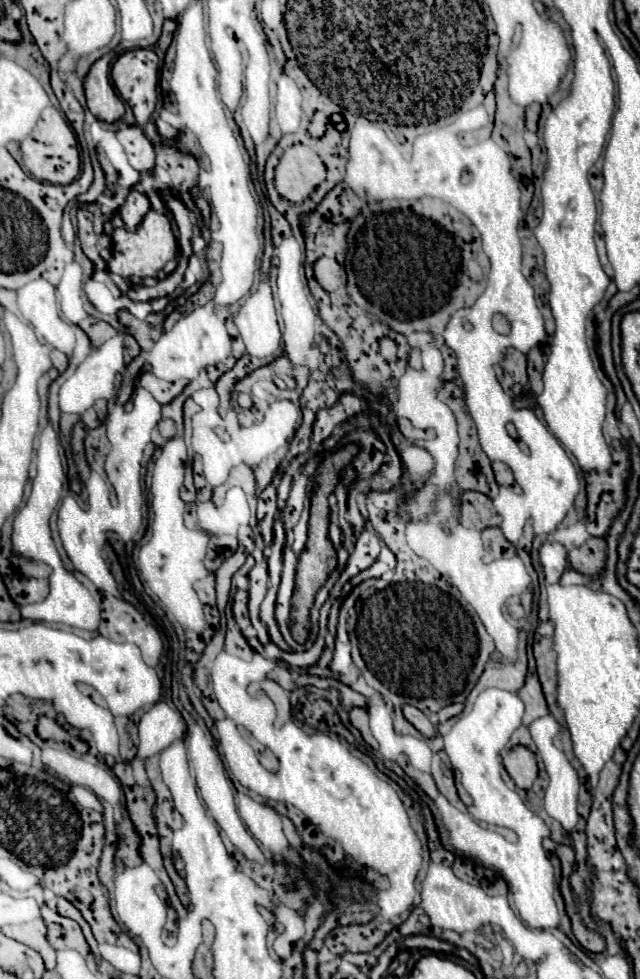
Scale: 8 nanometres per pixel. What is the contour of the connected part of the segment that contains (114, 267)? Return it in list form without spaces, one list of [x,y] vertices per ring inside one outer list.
[[[156,211],[146,213],[140,227],[130,233],[124,227],[114,229],[112,233],[112,257],[108,261],[108,271],[120,275],[122,279],[146,279],[156,277],[168,261],[172,261],[176,255],[176,237],[172,231],[172,223],[166,215],[160,215]]]

